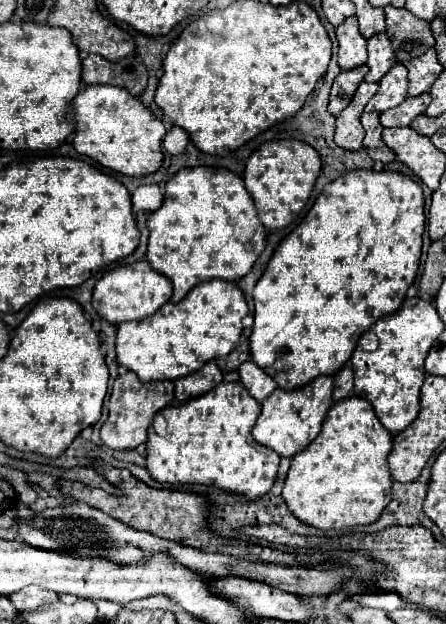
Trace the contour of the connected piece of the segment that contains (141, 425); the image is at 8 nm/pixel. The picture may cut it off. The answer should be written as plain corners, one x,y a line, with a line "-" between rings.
123,370
113,382
113,392
109,398
109,418
101,426
103,444
111,450
131,450
147,442
147,428
153,422
153,416
171,402
173,402
173,382
171,380
141,384
135,372

